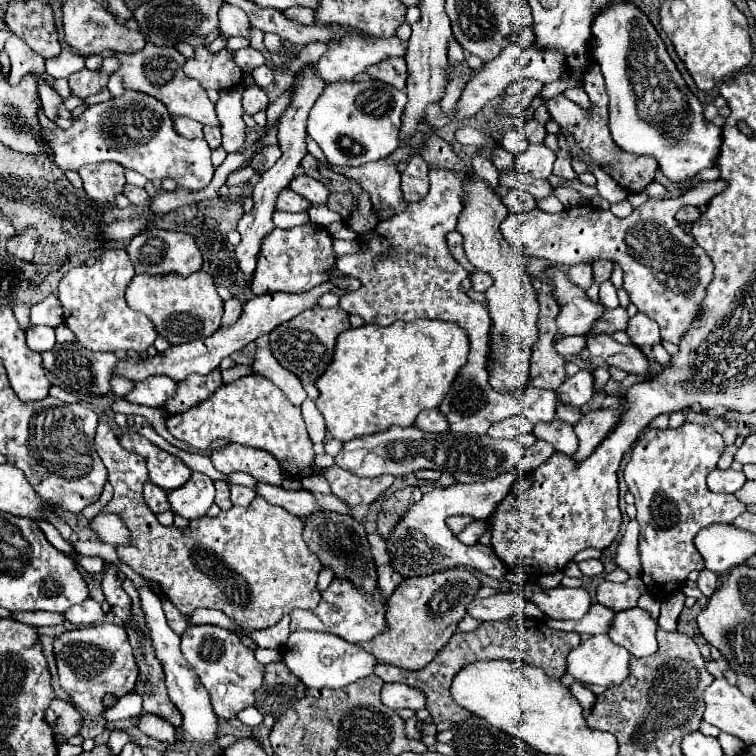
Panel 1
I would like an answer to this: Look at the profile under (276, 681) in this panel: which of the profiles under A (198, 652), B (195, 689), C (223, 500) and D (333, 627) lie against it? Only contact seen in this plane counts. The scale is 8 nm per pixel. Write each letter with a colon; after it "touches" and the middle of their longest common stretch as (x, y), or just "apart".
A: touches (261, 686)
B: apart
C: apart
D: apart

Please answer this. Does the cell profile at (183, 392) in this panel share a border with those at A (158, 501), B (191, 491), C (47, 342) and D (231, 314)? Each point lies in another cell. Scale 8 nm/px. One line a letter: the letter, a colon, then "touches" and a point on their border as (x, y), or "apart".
A: apart
B: apart
C: apart
D: apart

